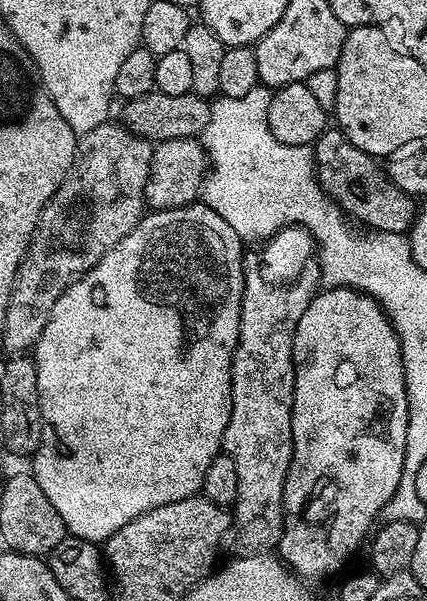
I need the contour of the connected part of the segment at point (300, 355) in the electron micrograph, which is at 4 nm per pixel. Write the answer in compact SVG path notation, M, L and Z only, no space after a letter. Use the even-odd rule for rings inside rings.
M350 286L323 288L312 298L309 308L297 320L297 332L293 340L293 372L295 373L295 387L293 388L293 456L289 464L289 472L283 489L283 522L279 526L277 554L294 570L300 578L314 584L330 574L335 574L347 562L347 557L364 545L365 539L372 533L378 519L383 513L385 504L397 492L401 482L401 472L407 455L407 433L409 432L409 400L407 399L407 381L405 367L403 367L403 353L397 332L387 318L376 298L363 293L362 290L352 290Z

